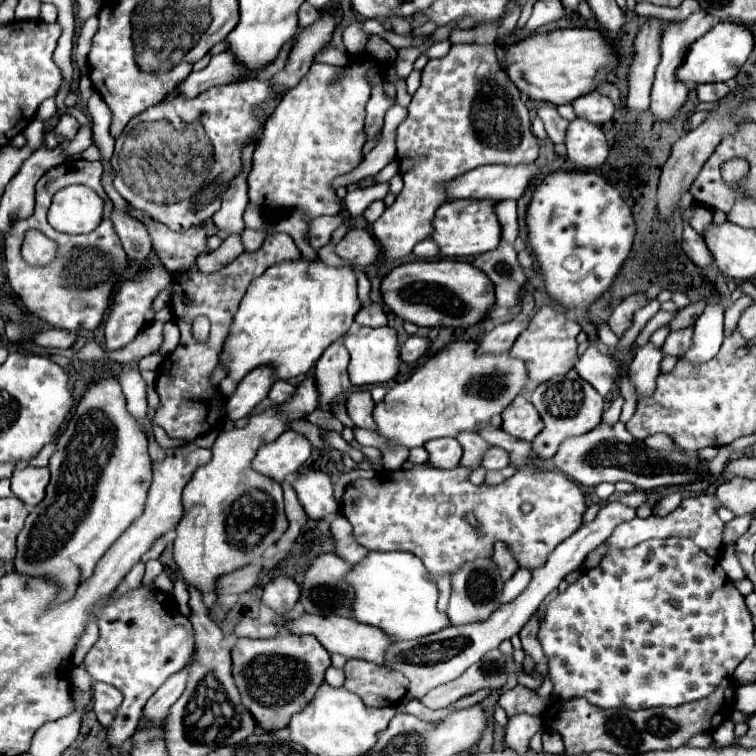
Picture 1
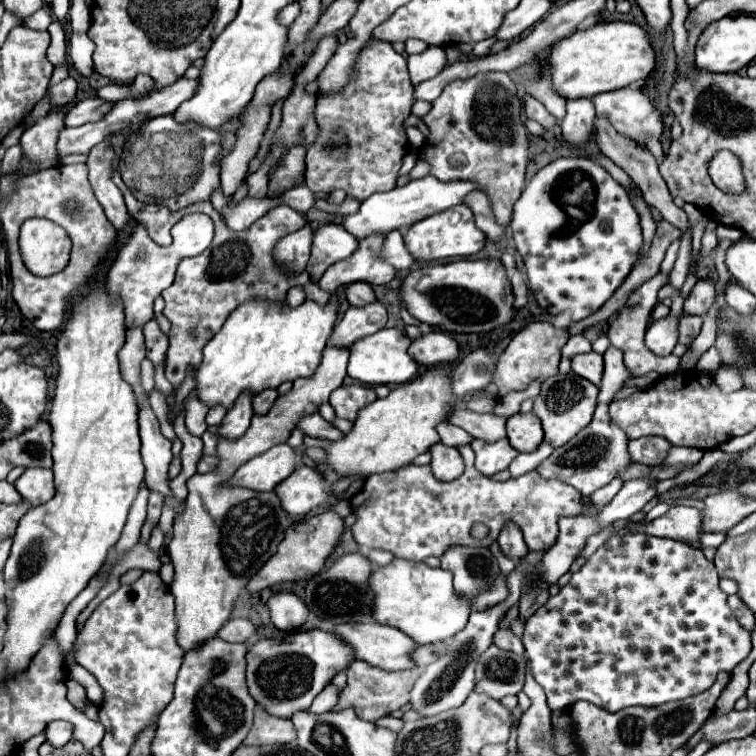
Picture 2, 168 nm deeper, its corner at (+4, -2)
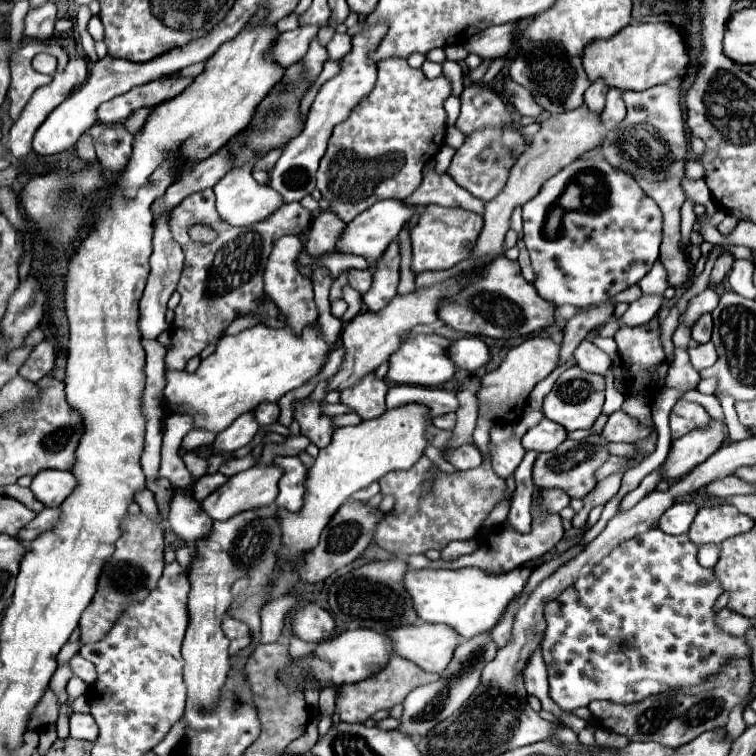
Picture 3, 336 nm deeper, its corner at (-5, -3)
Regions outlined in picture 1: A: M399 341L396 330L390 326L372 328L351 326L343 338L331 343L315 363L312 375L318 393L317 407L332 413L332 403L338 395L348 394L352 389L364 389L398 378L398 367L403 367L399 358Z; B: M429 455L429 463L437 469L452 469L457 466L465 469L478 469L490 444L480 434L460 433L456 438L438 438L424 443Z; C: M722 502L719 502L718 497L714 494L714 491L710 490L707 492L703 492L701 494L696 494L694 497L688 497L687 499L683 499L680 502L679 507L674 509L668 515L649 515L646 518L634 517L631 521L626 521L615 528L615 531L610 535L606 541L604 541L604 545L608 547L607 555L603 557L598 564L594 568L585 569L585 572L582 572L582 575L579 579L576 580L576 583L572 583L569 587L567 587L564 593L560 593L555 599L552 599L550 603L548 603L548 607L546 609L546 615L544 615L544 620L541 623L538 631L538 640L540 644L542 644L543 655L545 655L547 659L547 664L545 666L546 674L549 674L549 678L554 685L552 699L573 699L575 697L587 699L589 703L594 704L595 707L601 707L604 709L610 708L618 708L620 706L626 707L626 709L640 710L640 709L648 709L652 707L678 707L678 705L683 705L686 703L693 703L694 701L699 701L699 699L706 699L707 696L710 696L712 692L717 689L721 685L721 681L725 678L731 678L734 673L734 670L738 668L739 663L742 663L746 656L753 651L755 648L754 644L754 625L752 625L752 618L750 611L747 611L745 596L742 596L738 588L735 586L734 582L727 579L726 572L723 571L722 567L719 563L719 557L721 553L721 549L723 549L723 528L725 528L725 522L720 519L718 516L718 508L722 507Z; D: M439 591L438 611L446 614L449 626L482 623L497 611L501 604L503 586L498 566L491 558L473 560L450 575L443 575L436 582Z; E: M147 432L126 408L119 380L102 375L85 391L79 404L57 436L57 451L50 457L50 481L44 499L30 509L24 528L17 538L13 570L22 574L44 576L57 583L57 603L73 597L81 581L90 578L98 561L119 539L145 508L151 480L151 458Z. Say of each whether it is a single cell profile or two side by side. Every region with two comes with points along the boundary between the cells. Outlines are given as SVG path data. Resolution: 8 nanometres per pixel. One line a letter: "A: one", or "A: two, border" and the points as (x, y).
A: two, border (342, 338), (341, 342), (349, 357), (346, 370), (354, 388)
B: two, border (456, 438), (462, 450), (458, 462), (459, 465)
C: two, border (608, 553), (650, 538), (680, 536), (689, 538), (708, 555), (718, 560)
D: two, border (451, 576), (450, 596), (445, 613)
E: one

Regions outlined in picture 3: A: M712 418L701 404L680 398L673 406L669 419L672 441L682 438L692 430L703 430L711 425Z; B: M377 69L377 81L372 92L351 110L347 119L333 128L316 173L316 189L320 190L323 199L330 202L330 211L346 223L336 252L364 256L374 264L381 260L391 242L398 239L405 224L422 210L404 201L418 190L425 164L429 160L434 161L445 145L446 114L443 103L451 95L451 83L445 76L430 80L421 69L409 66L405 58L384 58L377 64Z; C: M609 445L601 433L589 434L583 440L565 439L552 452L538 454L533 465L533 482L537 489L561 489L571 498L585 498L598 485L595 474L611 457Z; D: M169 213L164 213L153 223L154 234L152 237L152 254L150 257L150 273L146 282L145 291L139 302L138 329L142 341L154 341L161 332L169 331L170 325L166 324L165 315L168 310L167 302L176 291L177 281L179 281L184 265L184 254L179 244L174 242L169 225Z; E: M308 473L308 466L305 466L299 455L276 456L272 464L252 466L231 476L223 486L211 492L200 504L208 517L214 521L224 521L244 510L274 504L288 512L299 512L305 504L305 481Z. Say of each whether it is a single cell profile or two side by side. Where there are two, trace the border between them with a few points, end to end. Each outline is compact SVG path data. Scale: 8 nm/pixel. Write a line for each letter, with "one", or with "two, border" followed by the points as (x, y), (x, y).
A: one
B: two, border (403, 201), (395, 197), (379, 199), (346, 223)
C: one
D: one
E: two, border (273, 463), (276, 463), (283, 470), (277, 482), (278, 491), (274, 499), (275, 503)

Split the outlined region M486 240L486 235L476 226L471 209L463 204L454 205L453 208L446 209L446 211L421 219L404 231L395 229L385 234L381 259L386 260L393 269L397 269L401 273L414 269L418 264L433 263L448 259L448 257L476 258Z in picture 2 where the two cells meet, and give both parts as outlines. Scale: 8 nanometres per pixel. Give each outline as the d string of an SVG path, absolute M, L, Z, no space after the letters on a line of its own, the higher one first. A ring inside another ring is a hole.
M463 204L454 205L446 211L421 219L410 228L404 229L403 234L404 245L418 264L433 263L448 259L448 257L476 258L486 240L486 235L476 226L471 209Z
M392 230L385 234L384 244L381 250L381 259L392 265L399 273L414 269L418 262L406 249L403 241L404 231Z

